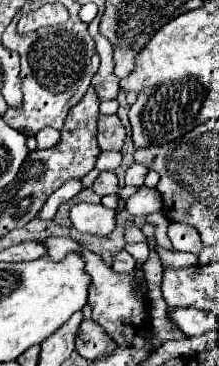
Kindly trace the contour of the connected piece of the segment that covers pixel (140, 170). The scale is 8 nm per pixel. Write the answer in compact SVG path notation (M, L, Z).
M132 163L126 171L126 185L142 185L144 177L148 173L148 167L142 163Z

